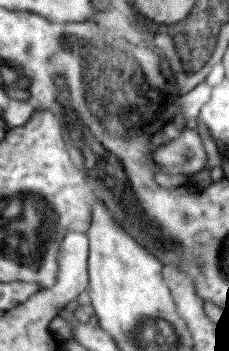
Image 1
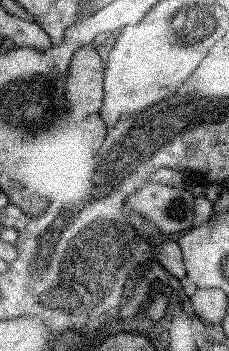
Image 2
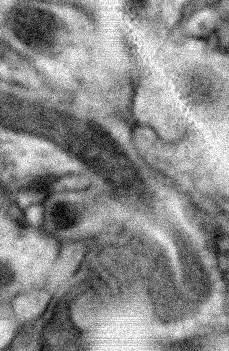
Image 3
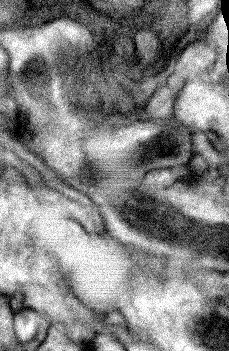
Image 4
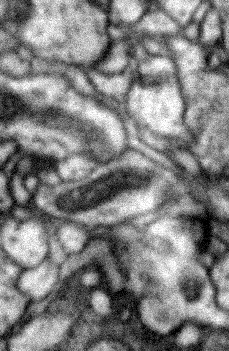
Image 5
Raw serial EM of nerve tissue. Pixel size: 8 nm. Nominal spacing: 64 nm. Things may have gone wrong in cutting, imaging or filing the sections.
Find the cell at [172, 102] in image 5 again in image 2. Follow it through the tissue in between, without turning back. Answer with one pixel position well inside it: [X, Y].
[84, 81]

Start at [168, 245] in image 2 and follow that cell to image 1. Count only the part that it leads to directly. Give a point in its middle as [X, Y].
[190, 103]

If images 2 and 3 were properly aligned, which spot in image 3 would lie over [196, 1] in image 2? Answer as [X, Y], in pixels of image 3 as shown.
[39, 10]

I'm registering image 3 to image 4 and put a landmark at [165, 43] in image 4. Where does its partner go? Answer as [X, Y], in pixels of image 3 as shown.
[66, 315]

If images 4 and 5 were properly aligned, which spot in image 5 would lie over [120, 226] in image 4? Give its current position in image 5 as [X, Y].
[111, 125]

